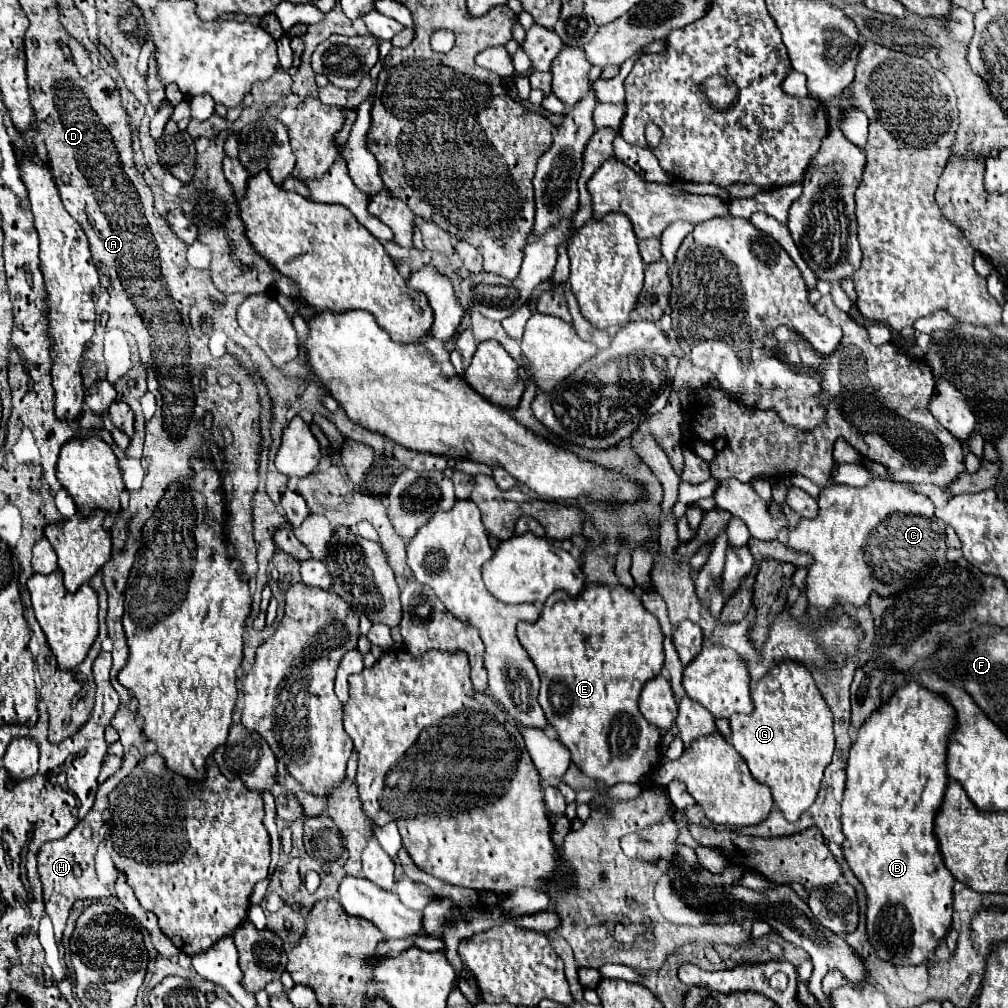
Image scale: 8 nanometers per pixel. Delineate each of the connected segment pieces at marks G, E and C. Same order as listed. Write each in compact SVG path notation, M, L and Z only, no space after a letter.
M795 660L779 662L777 666L769 670L769 674L765 674L765 678L761 678L759 682L753 682L751 698L755 704L753 714L733 714L733 718L729 718L731 744L743 756L755 780L771 788L773 802L779 806L783 816L789 822L795 822L815 802L819 786L821 786L823 770L831 762L833 746L835 746L833 714L827 702L823 700L821 692L817 690L815 680L811 678L811 672L801 662L795 662Z
M587 584L577 598L571 598L567 592L553 592L535 622L517 624L517 636L539 670L539 704L545 718L555 728L559 742L569 748L571 760L579 770L605 786L613 786L617 782L641 782L651 768L659 764L659 746L663 736L657 726L651 726L643 718L637 706L641 688L661 672L665 660L663 632L657 618L643 608L641 600L629 588L621 584Z
M873 478L869 484L861 488L833 484L821 490L819 498L819 514L813 520L799 520L795 528L789 530L787 546L809 552L813 556L813 564L807 574L807 600L809 604L819 604L819 608L831 610L835 606L865 606L869 602L869 594L877 592L879 596L889 596L905 586L909 586L917 576L927 574L937 560L945 560L947 536L945 522L935 516L933 502L915 492L907 484L899 484L893 480Z

